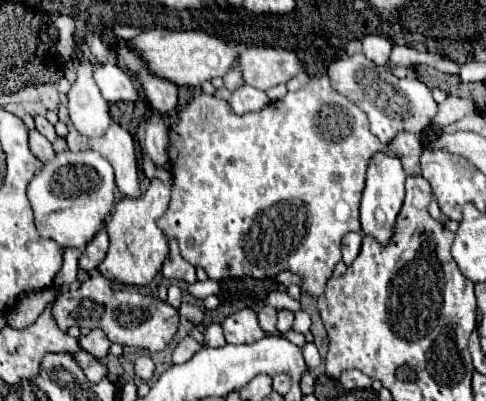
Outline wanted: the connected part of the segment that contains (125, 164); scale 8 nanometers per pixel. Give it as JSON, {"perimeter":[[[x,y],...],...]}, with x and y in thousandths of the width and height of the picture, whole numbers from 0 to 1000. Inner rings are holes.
{"perimeter":[[[128,237],[123,247],[128,252],[119,267],[119,292],[128,307],[140,312],[136,357],[140,357],[144,377],[177,377],[177,372],[202,377],[210,392],[218,392],[230,406],[243,471],[259,491],[284,496],[292,486],[292,476],[288,476],[288,456],[284,456],[284,401],[280,401],[272,337],[259,322],[251,322],[243,307],[230,307],[206,347],[181,347],[173,337],[156,332],[156,322],[148,317],[148,307],[140,297],[136,242]]]}

